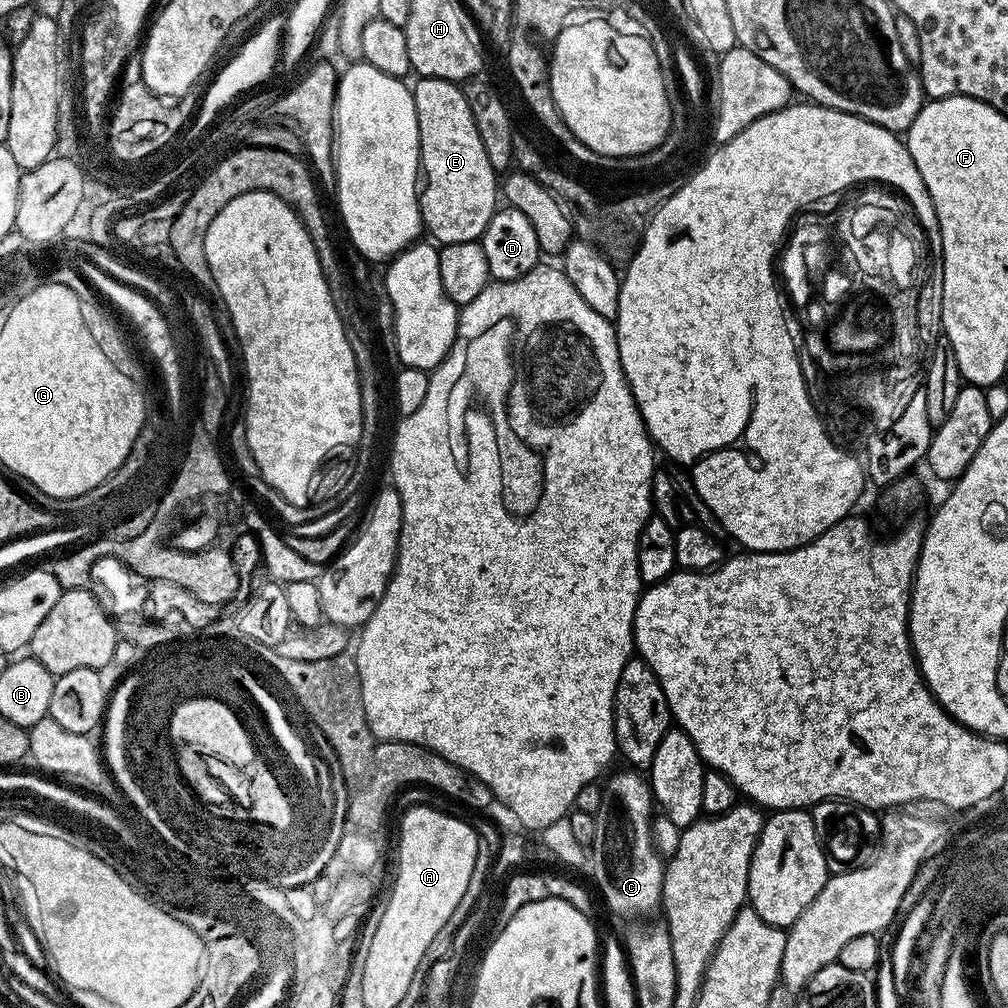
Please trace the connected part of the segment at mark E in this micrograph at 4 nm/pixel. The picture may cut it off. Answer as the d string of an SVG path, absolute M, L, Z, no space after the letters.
M425 76L417 79L412 97L420 135L422 187L420 219L437 245L479 241L498 207L498 174L486 158L478 126L466 106L464 89L459 83Z

